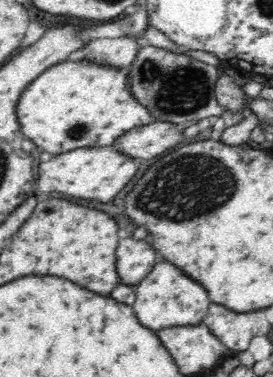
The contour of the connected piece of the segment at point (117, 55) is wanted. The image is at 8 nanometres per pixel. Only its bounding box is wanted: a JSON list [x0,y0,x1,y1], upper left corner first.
[67,35,142,68]

